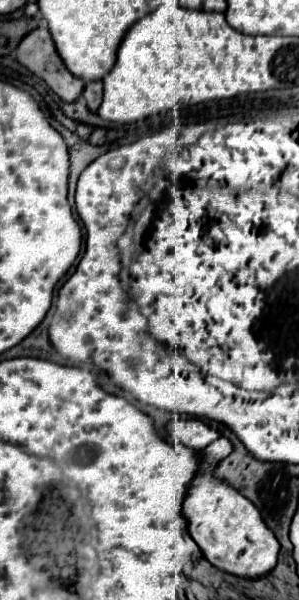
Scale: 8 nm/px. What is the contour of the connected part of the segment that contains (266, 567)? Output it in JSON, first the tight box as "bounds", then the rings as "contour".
{"bounds":[185,437,279,577],"contour":[[[223,437],[199,451],[199,469],[193,479],[187,483],[185,497],[185,517],[189,521],[189,533],[205,553],[205,557],[219,569],[239,575],[239,577],[259,577],[267,575],[277,565],[279,541],[265,525],[259,509],[247,499],[241,497],[231,485],[219,481],[211,475],[213,467],[231,453],[231,443]]]}

